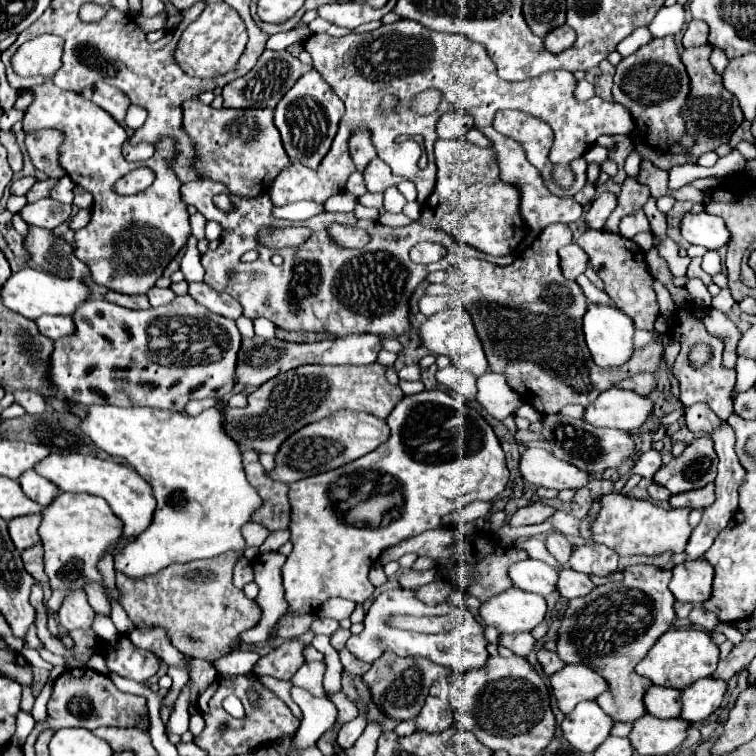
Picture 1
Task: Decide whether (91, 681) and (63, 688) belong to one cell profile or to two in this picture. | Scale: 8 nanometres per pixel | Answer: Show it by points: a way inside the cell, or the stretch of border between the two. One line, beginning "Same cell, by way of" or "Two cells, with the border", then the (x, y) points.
Same cell, by way of (79, 686)

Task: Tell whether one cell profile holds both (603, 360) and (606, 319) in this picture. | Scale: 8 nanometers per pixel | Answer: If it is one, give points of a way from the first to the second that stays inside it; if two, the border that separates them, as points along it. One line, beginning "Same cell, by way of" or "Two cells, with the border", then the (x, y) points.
Same cell, by way of (609, 340)

